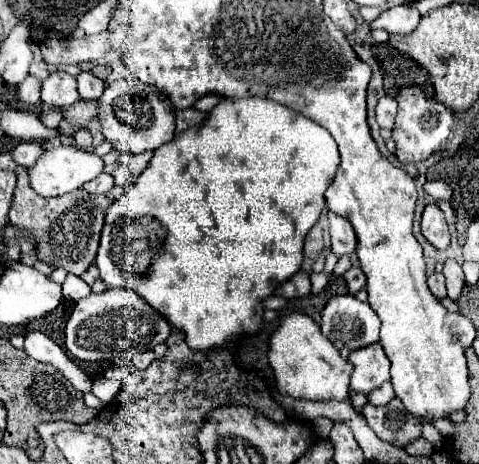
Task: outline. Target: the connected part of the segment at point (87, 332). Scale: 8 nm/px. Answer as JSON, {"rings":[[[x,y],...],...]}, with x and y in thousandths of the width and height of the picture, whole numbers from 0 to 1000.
{"rings":[[[234,621],[213,634],[188,634],[159,651],[150,681],[138,694],[138,750],[150,772],[163,776],[276,776],[284,759],[309,759],[322,750],[326,772],[347,763],[342,737],[355,724],[355,698],[317,668],[280,625],[267,621]]]}

